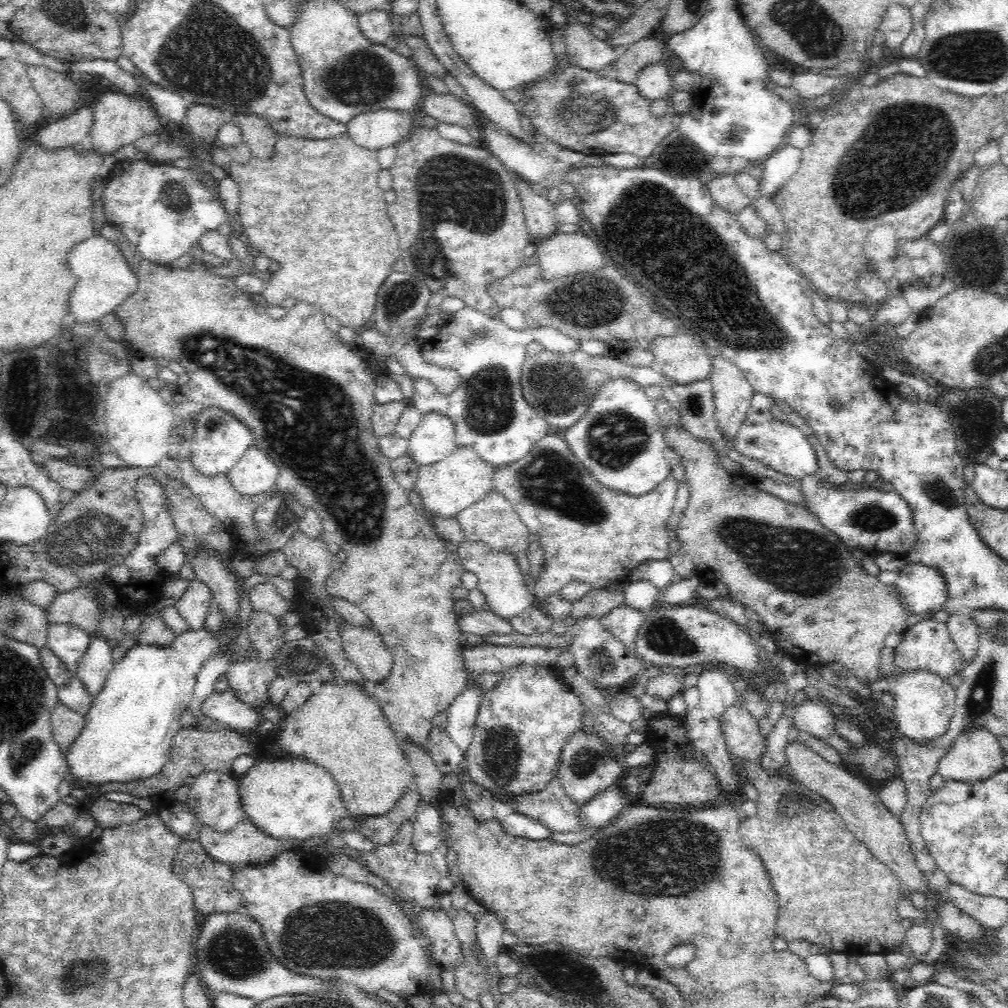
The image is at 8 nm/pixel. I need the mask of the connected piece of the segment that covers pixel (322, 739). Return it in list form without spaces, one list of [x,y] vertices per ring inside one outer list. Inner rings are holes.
[[[343,679],[324,682],[316,694],[297,710],[285,714],[278,733],[280,749],[292,758],[322,764],[338,783],[346,810],[355,819],[386,814],[408,790],[415,789],[413,771],[399,746],[389,721],[371,693],[370,685],[346,682]]]

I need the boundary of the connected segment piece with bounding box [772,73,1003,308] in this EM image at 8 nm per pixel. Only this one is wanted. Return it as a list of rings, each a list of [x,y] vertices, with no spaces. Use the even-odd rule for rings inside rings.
[[[898,73],[890,78],[879,81],[874,86],[865,87],[862,83],[851,86],[848,94],[836,99],[834,104],[824,109],[822,122],[812,130],[811,143],[801,150],[801,163],[799,169],[786,181],[786,184],[772,196],[774,205],[778,207],[785,228],[787,238],[785,240],[784,254],[786,262],[798,271],[812,286],[814,292],[825,299],[836,299],[844,301],[846,304],[862,305],[872,308],[873,305],[865,305],[865,299],[861,290],[856,287],[857,275],[863,269],[872,269],[873,264],[867,260],[864,252],[864,244],[868,234],[878,226],[878,224],[888,224],[894,228],[898,241],[917,240],[924,237],[937,222],[944,217],[944,207],[954,184],[959,183],[960,178],[975,164],[974,154],[977,149],[982,148],[990,140],[991,130],[1002,122],[1002,97],[986,96],[986,98],[968,98],[962,94],[954,94],[939,89],[925,76],[910,76]],[[860,98],[870,98],[872,100],[872,110],[867,116],[861,116],[856,111],[856,101]]]

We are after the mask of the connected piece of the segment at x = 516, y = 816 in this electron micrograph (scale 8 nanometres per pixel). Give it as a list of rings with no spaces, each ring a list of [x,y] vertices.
[[[495,801],[493,816],[501,820],[505,830],[509,830],[509,833],[514,836],[521,836],[530,840],[552,840],[555,833],[544,823],[535,822],[529,816],[514,811],[506,802]]]

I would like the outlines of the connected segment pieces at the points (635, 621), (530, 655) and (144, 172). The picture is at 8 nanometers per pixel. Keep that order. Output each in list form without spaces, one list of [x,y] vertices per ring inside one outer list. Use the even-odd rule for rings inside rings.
[[[622,604],[612,608],[606,616],[600,617],[599,621],[624,645],[629,654],[634,654],[635,638],[646,614],[646,610]]]
[[[486,641],[473,649],[464,649],[465,668],[480,673],[504,672],[522,665],[556,667],[558,651],[539,646],[492,644]]]
[[[121,162],[110,173],[107,185],[98,193],[104,202],[107,222],[122,231],[128,243],[143,258],[158,265],[170,266],[174,260],[189,254],[192,244],[199,241],[206,231],[218,230],[219,225],[227,223],[225,208],[217,195],[212,195],[206,190],[190,169],[176,169],[176,167],[148,162]]]

